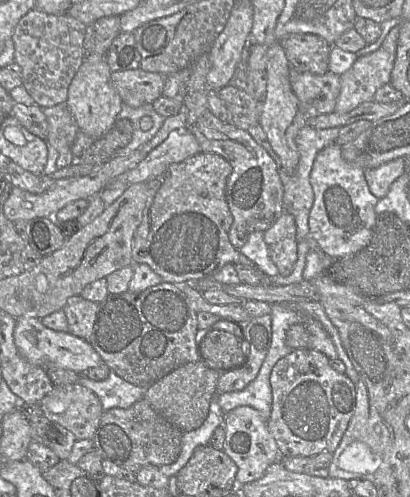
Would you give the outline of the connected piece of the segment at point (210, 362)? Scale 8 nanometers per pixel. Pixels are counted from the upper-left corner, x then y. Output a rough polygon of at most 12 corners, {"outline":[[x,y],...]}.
{"outline":[[209,330],[199,343],[200,360],[217,371],[245,361],[245,342]]}

